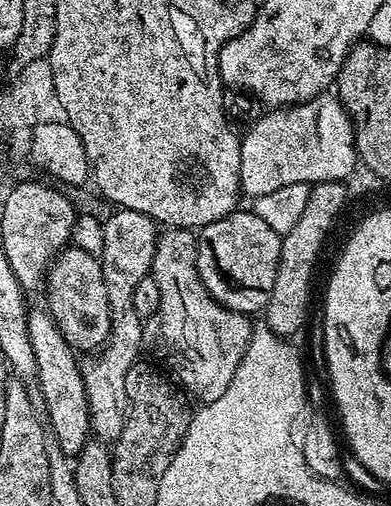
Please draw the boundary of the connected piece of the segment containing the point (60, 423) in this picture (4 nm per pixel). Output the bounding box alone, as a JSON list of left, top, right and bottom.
[27,307,92,459]

